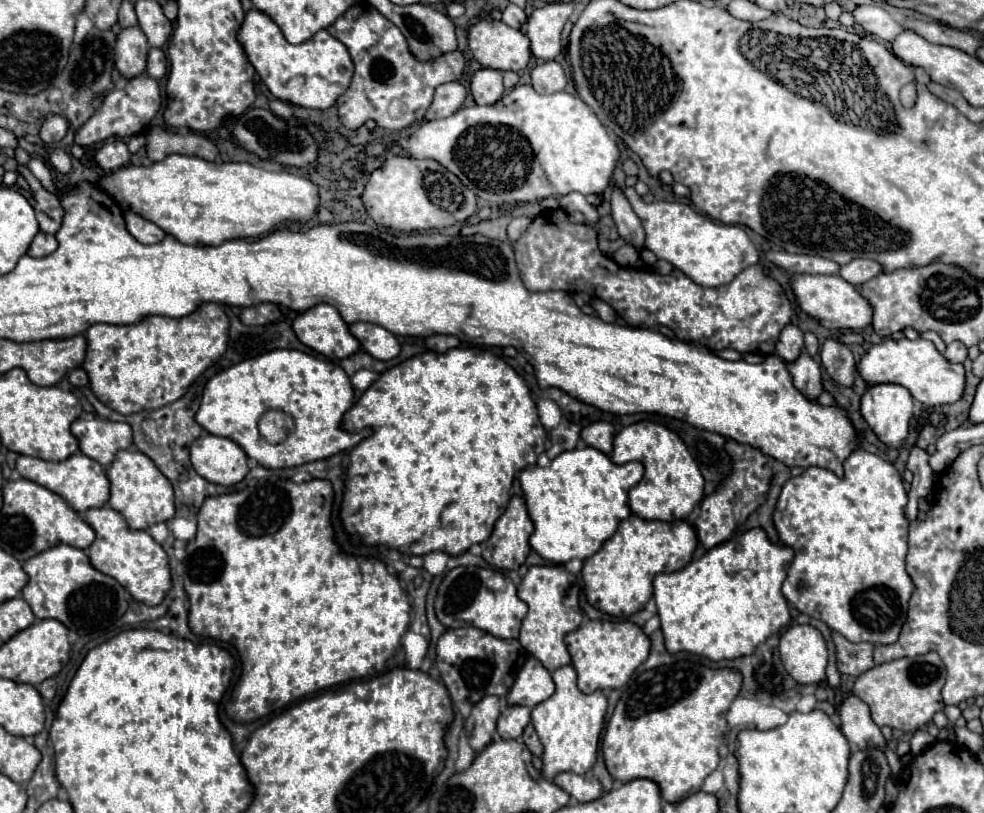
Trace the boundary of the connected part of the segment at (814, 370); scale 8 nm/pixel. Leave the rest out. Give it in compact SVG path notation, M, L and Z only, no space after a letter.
M801 354L795 362L787 364L791 376L793 376L793 384L795 388L809 400L817 400L819 394L823 392L821 386L821 370L819 364L809 356L809 354Z

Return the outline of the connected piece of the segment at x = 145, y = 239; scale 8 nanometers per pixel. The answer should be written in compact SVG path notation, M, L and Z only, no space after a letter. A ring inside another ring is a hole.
M127 212L127 214L125 214L125 222L127 222L127 230L129 230L141 244L155 244L155 242L161 242L161 240L165 238L165 232L163 232L157 224L145 220L143 216L139 216L139 214L135 214L135 212Z

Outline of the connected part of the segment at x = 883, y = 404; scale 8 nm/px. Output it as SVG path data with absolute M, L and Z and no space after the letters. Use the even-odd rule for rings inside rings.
M877 384L863 394L861 414L887 448L901 448L909 436L913 398L903 386Z

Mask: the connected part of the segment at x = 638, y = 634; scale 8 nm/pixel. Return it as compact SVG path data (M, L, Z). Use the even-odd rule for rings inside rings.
M589 620L585 626L565 636L565 646L577 670L577 686L585 694L621 688L649 656L649 638L637 624L627 620Z

